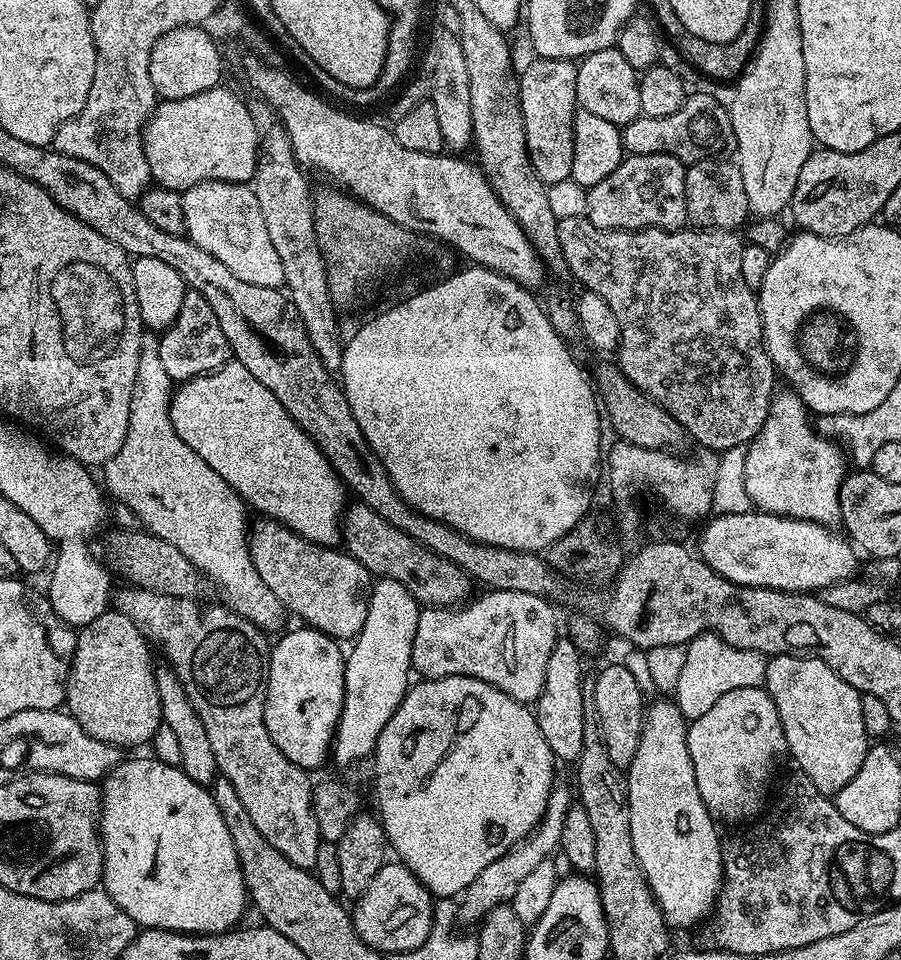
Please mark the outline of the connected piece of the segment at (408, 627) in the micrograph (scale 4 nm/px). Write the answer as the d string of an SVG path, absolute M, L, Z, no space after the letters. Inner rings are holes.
M369 595L366 622L351 641L344 662L344 705L336 727L330 756L340 764L356 764L373 755L376 743L394 710L410 687L408 672L413 671L414 630L418 630L421 609L415 600L379 600Z

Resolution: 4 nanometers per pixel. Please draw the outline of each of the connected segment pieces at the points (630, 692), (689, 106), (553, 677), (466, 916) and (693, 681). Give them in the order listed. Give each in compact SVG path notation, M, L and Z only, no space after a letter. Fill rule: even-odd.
M620 662L608 664L596 676L596 681L591 681L594 690L594 706L596 707L596 720L600 723L602 742L606 746L606 754L610 754L610 762L622 770L627 770L630 762L634 762L634 753L640 745L640 735L644 729L644 714L646 711L646 696L641 692L634 677Z
M696 92L685 99L684 105L674 114L654 118L641 116L634 122L623 125L624 151L629 156L658 154L665 152L676 156L686 166L696 164L699 160L709 159L713 154L720 154L724 147L733 143L732 113L724 108L708 92Z
M557 638L554 642L554 650L550 650L550 662L546 662L546 682L542 686L542 694L534 705L538 730L542 730L542 738L546 738L546 746L550 746L552 755L560 762L564 760L574 762L582 754L584 733L582 690L585 685L580 681L584 676L584 668L580 665L580 660L582 653L577 650L570 638Z
M553 787L550 798L546 802L544 816L541 817L536 830L526 838L519 840L513 848L506 850L506 854L502 854L502 858L490 862L490 866L486 866L486 870L482 870L482 874L478 874L474 878L474 882L470 882L470 886L464 889L462 899L458 904L458 916L461 921L479 922L483 920L486 913L494 910L494 906L511 902L519 884L526 879L526 874L530 874L530 870L534 870L534 866L538 866L538 862L549 859L553 855L552 851L555 853L559 849L562 838L562 822L566 822L566 814L572 809L574 803L574 792L571 787L569 788Z
M713 631L696 636L689 640L687 645L686 662L683 663L684 672L678 677L680 684L678 695L680 694L680 697L676 696L674 700L685 720L691 722L702 718L702 714L706 714L706 710L710 710L710 706L714 706L716 696L712 694L700 696L704 692L704 688L700 684L724 684L720 686L763 685L766 666L768 665L768 660L763 652L730 646L730 642L726 642Z

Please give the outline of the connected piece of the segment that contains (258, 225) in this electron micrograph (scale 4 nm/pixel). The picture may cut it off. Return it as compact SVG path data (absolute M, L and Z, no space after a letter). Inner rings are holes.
M207 180L183 189L182 208L184 210L184 232L188 239L198 246L207 248L218 262L223 262L234 274L234 278L242 278L242 282L250 282L254 286L280 288L284 282L282 258L278 258L278 250L274 250L274 242L266 230L266 218L262 218L262 206L258 206L255 187L248 184L235 184L229 180Z

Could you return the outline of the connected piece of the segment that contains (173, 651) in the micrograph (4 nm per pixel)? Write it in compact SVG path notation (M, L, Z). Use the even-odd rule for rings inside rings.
M124 586L114 596L115 611L126 614L126 618L130 618L134 626L138 626L145 640L153 645L160 644L165 658L168 659L165 660L167 667L172 668L178 682L182 682L190 702L194 702L194 710L198 710L198 718L202 718L202 726L206 726L219 775L228 780L230 786L234 786L238 798L242 798L242 806L246 814L250 814L250 822L258 826L258 834L262 834L262 838L266 838L266 842L270 842L270 846L274 846L278 854L290 858L294 866L315 869L318 846L322 841L312 809L313 781L308 781L309 773L305 769L294 766L294 762L290 762L286 754L282 754L282 750L274 746L264 721L269 637L255 624L243 620L227 606L219 608L216 604L200 603L204 602L158 594L135 586Z

